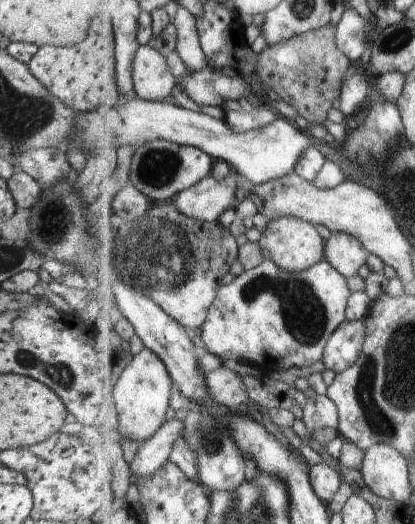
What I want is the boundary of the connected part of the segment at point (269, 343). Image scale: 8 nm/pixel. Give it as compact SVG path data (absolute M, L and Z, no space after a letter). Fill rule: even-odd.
M327 258L315 267L297 273L287 271L279 263L266 259L263 265L243 271L239 279L222 287L211 308L210 318L203 327L202 336L208 350L222 359L241 358L260 365L270 359L276 369L281 370L291 367L311 368L318 361L324 361L331 338L348 320L353 294L348 277Z

